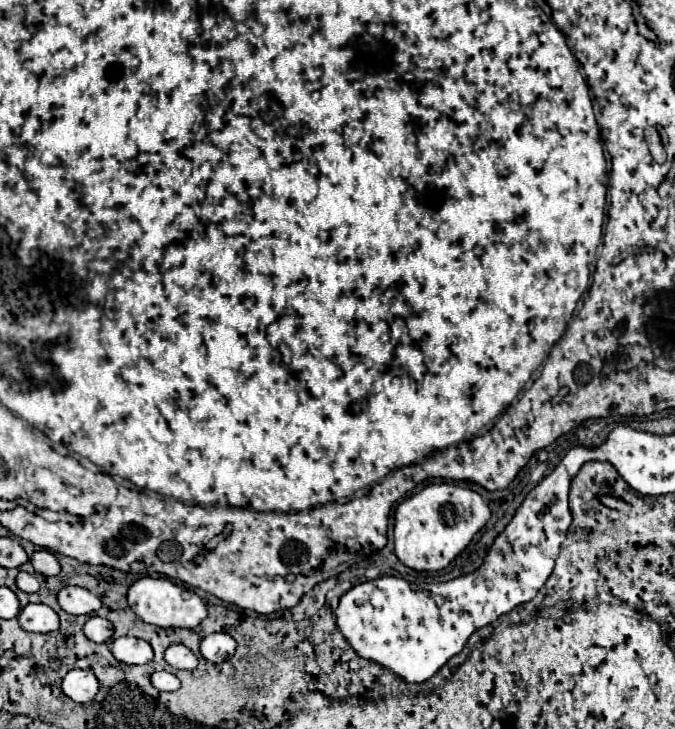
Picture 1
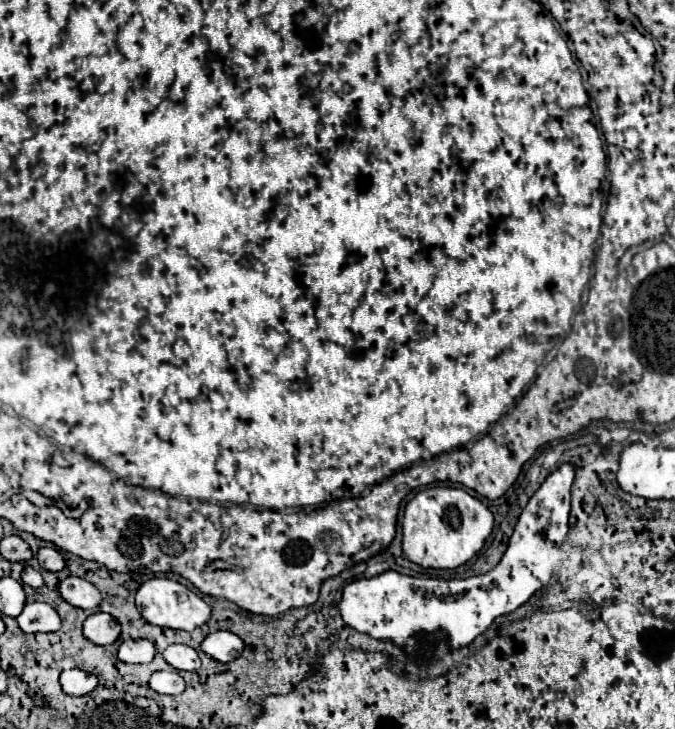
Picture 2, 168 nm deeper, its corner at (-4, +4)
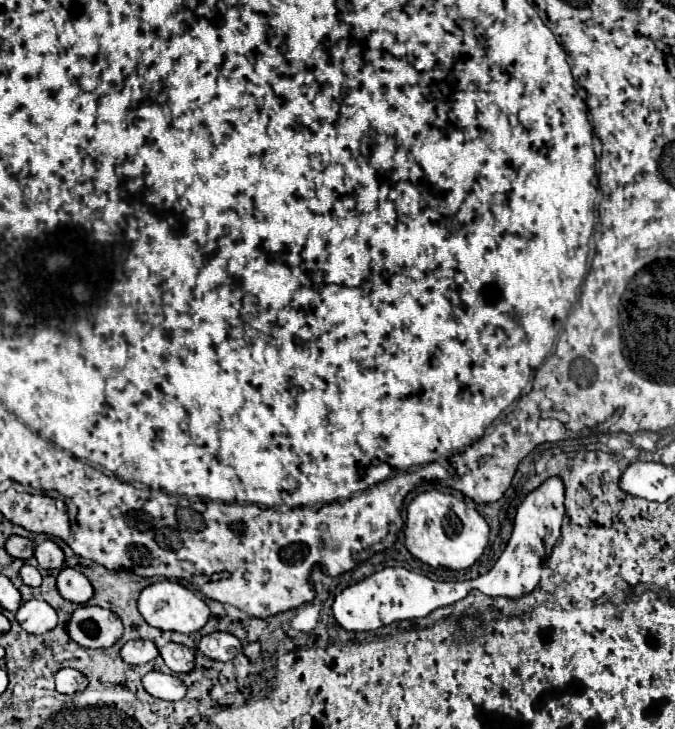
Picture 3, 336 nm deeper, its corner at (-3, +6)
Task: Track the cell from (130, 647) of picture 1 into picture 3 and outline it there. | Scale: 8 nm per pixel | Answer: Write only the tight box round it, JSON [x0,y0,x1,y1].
[120,640,158,664]

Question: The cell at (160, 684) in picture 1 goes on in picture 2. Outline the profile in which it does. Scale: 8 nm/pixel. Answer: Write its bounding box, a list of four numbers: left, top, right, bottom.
[149,670,185,696]

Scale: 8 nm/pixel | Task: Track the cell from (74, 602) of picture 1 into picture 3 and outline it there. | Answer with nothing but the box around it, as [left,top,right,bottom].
[58,568,94,604]

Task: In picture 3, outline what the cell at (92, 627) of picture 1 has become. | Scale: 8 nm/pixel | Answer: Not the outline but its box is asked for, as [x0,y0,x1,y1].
[68,606,122,648]

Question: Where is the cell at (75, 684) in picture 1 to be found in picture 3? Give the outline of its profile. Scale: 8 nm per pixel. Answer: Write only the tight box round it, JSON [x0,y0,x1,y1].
[56,668,88,694]

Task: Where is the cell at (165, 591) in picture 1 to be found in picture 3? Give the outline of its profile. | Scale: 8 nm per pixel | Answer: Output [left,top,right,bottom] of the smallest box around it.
[138,580,210,632]

